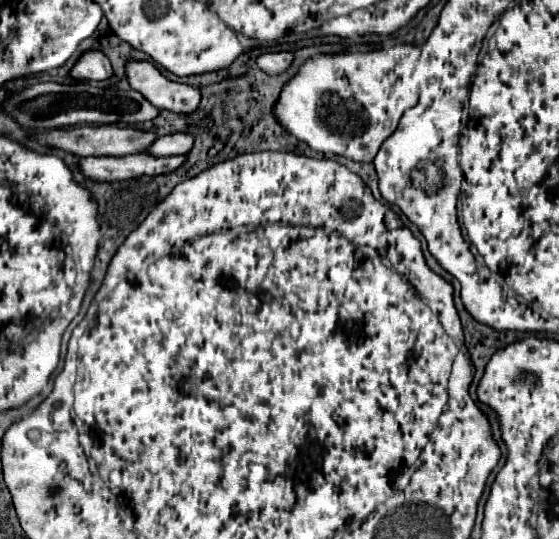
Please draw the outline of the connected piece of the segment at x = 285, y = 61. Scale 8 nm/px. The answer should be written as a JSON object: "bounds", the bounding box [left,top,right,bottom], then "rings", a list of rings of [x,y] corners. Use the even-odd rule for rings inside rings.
{"bounds":[256,52,292,74],"rings":[[[268,52],[268,54],[260,54],[256,58],[256,64],[260,70],[264,70],[266,74],[280,74],[284,72],[292,62],[292,52]]]}

